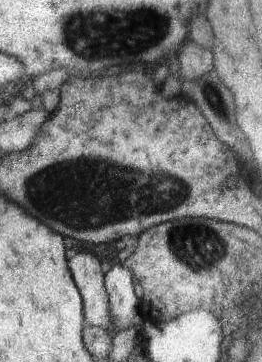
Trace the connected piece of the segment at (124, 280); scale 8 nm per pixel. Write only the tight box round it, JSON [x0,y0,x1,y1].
[105,264,144,332]

